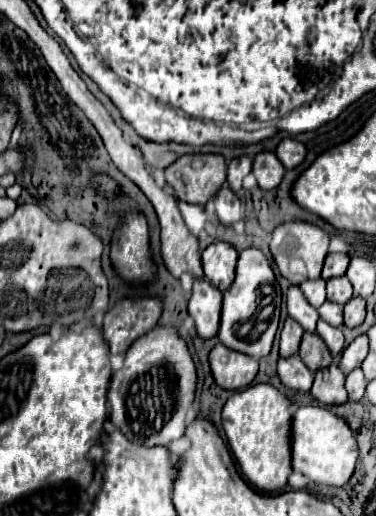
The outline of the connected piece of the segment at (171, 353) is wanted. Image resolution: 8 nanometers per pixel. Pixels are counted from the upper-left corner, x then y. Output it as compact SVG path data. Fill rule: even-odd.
M156 327L148 335L132 343L124 365L112 375L108 389L110 423L114 423L126 439L146 447L168 447L184 435L190 421L190 405L194 401L196 369L186 343L174 327Z

